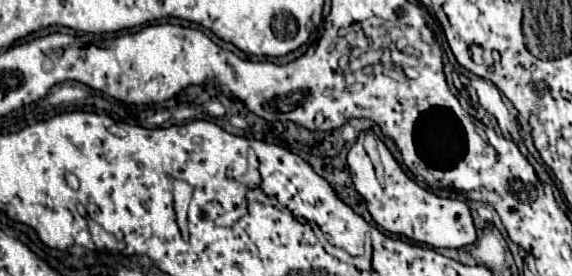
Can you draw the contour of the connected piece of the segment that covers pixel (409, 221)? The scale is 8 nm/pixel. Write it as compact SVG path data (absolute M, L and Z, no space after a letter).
M362 135L358 137L356 145L348 153L348 167L352 173L352 183L354 183L356 191L364 197L366 207L368 207L372 219L378 223L378 227L386 229L388 233L404 235L412 241L426 243L430 247L456 247L456 249L460 249L460 247L474 243L476 241L476 229L474 229L468 205L460 199L438 197L434 193L428 193L426 189L418 187L400 169L400 165L392 157L392 153L386 149L386 145L382 141L378 141L378 145L380 145L378 147L380 159L382 159L382 165L386 171L384 185L380 185L380 181L374 175L374 167L370 163L370 157L366 155L366 151L362 147Z

